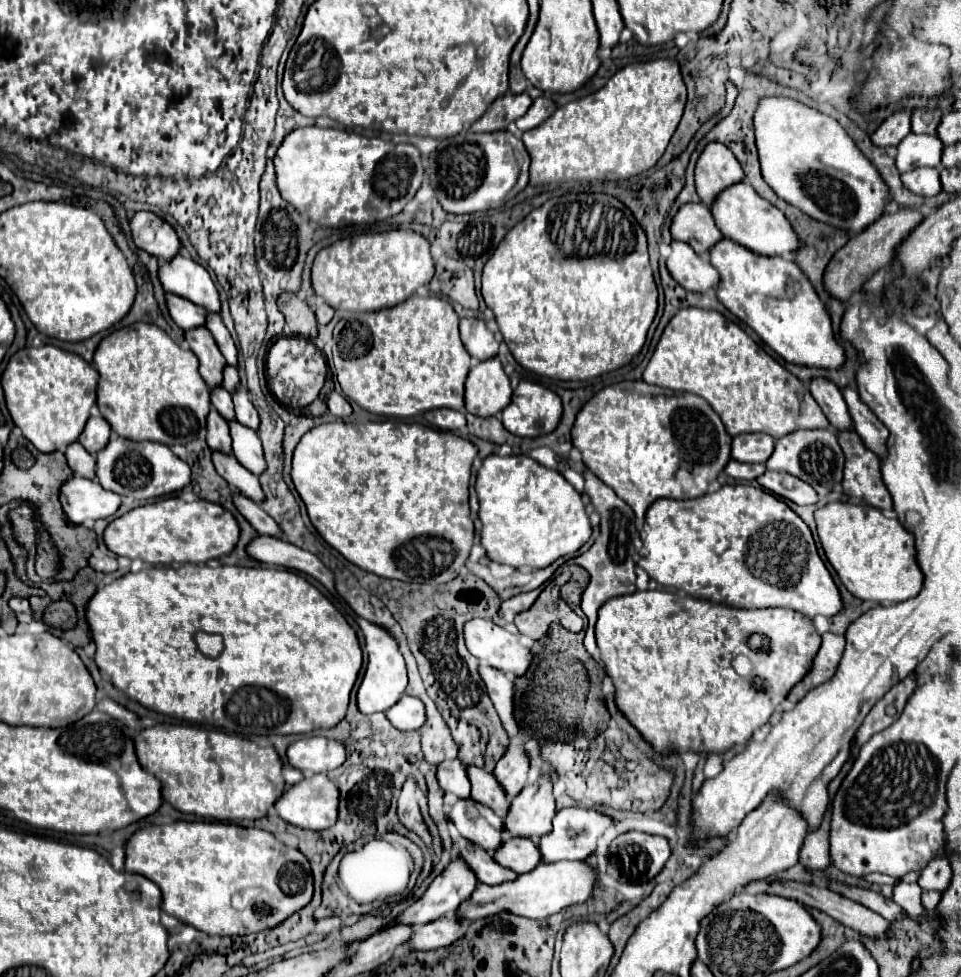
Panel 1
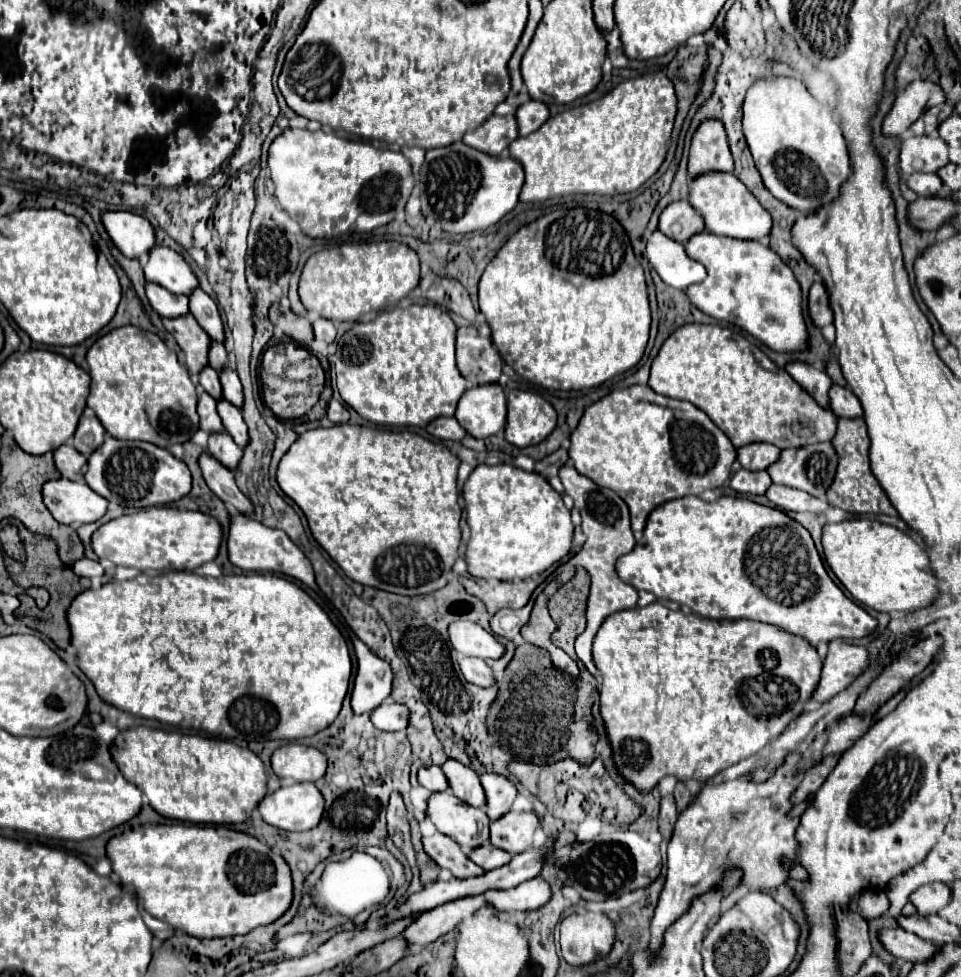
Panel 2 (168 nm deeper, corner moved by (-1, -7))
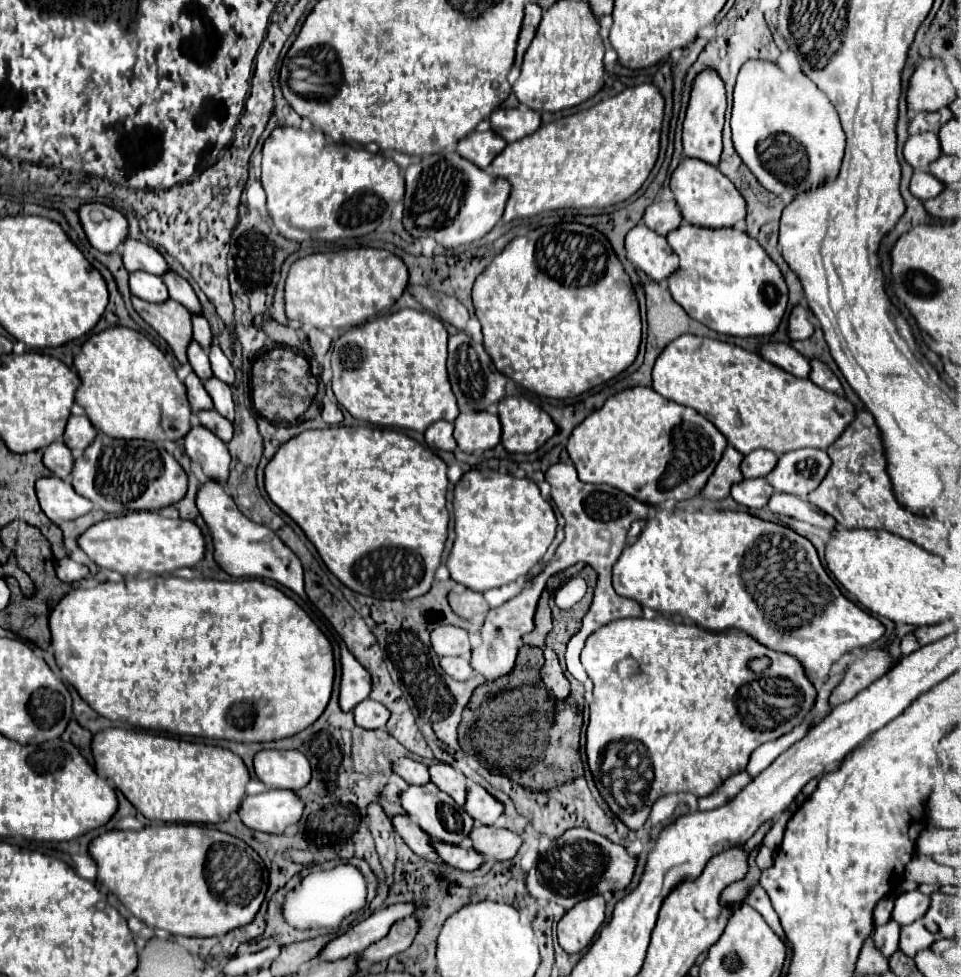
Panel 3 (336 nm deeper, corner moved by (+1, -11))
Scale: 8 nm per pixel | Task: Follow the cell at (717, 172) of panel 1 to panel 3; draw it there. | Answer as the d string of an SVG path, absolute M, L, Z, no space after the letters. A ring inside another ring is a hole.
M714 69L700 71L692 83L692 93L690 93L690 101L688 101L688 109L686 109L686 117L684 117L684 129L682 129L686 157L696 157L710 165L720 163L724 113L726 113L724 81L720 79L720 75Z

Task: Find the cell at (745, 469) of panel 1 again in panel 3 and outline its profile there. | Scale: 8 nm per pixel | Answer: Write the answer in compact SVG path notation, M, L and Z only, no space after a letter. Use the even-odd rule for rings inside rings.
M746 479L732 487L732 499L744 507L760 509L768 503L772 491L774 489L764 479Z

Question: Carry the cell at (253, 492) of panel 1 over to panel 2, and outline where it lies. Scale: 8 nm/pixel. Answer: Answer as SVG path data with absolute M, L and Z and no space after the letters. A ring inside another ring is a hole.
M224 431L224 433L212 433L210 441L208 441L208 453L218 459L226 469L236 471L238 463L242 459L242 449L238 449L238 445L234 445L232 437Z

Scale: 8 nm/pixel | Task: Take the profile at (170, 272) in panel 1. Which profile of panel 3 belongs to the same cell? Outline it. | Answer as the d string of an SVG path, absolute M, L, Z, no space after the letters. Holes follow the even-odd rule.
M124 239L122 243L122 263L124 267L132 271L146 271L160 277L160 273L168 271L168 265L164 257L158 253L158 249L150 247L148 243L136 241L136 239Z

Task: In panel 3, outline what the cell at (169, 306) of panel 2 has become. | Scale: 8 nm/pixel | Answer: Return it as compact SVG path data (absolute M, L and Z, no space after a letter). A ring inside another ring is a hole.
M134 271L130 273L130 291L136 293L144 301L166 301L168 289L164 289L164 281L158 275Z

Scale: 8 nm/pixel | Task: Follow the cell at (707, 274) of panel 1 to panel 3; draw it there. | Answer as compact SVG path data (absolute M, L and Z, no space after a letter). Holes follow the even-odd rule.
M638 223L626 233L624 247L628 261L632 261L654 281L664 281L668 273L674 273L680 267L678 257L668 245L666 237L652 233L652 229L644 223Z

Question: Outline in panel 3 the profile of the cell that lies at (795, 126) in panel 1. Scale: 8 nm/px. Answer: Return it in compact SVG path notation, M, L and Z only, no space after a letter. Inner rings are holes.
M754 59L742 65L736 79L732 105L732 143L734 151L754 173L760 185L790 203L796 193L836 177L844 153L844 131L832 101L802 71L796 75L786 75L776 63Z

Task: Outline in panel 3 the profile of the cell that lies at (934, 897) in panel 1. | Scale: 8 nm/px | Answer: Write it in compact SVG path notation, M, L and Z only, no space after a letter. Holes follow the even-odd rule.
M888 921L882 927L876 927L872 933L872 941L876 945L876 949L890 959L896 953L896 937L900 937L900 925L896 925L896 921Z

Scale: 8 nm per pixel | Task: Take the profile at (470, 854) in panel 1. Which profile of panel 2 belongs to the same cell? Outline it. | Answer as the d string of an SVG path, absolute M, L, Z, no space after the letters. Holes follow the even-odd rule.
M436 833L432 837L422 837L424 849L426 853L440 865L450 869L450 873L458 879L470 879L470 877L480 877L486 871L482 867L478 867L468 853L450 837Z

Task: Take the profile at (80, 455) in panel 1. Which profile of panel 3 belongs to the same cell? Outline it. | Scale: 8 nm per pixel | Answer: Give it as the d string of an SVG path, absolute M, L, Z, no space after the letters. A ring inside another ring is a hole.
M54 441L52 445L48 445L44 449L44 465L60 479L68 479L72 465L74 465L74 457L70 453L70 449L62 443L62 441Z

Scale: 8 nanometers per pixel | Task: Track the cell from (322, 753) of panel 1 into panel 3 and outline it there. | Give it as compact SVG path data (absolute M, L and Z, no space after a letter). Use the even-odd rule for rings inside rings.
M258 751L254 757L256 777L268 789L300 789L308 783L310 765L300 751Z

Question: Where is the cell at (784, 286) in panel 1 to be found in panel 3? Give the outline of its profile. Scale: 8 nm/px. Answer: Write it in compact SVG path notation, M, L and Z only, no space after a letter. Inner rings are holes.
M682 223L666 239L678 257L690 259L690 267L668 277L668 291L692 319L716 333L736 337L762 337L778 329L788 301L786 281L760 243L744 229L708 229Z

